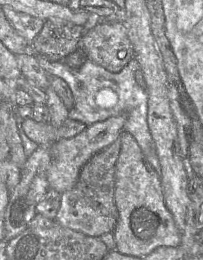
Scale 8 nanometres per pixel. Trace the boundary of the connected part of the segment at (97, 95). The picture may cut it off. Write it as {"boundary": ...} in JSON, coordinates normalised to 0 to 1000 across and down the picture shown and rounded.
{"boundary":[[[177,212],[177,227],[232,288],[300,300],[345,335],[365,373],[365,404],[340,423],[345,458],[438,485],[537,450],[616,438],[606,500],[670,535],[719,619],[788,665],[788,623],[724,469],[729,362],[665,308],[665,281],[690,262],[665,219],[581,281],[552,281],[443,227],[384,265],[345,262],[310,235],[246,235],[207,212]]]}

